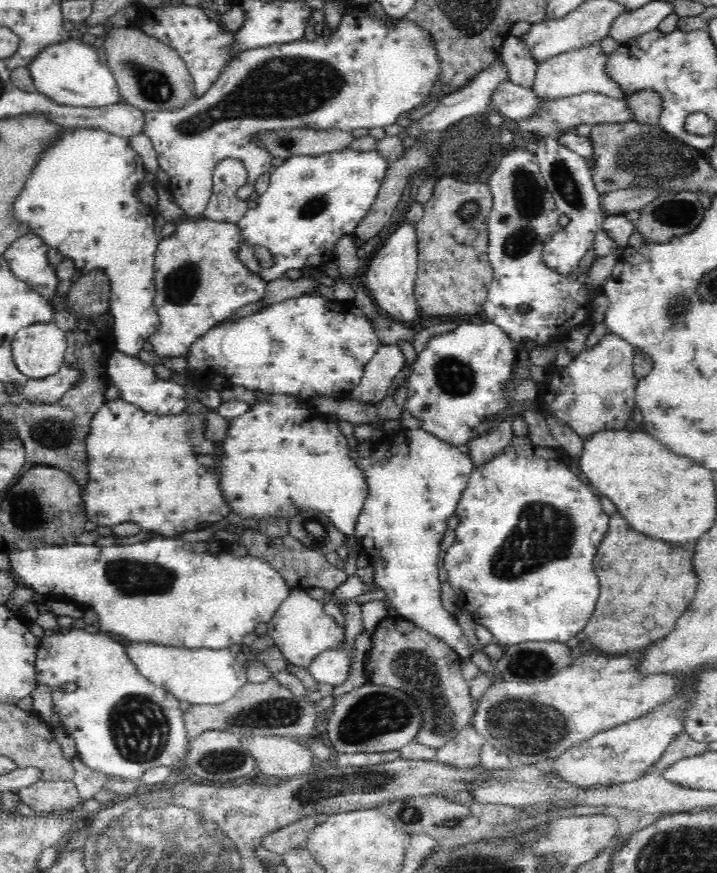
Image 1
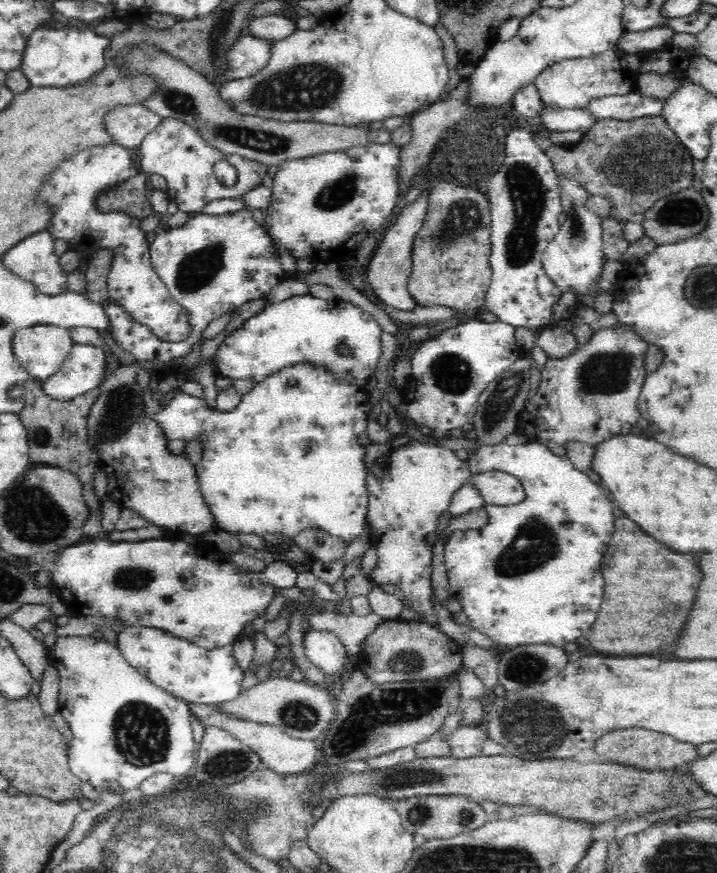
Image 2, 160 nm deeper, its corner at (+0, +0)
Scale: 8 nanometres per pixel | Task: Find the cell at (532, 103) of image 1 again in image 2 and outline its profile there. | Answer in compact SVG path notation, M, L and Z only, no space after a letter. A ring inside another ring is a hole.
M542 104L540 119L544 121L544 125L548 130L562 132L576 130L584 134L597 121L588 109L548 108L545 104Z

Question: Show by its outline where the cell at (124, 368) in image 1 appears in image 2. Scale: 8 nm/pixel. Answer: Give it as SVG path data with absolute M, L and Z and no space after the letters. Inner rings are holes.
M299 362L286 366L284 370L280 370L280 372L272 374L272 376L268 376L266 380L256 383L250 392L242 395L238 406L235 406L231 411L220 411L218 407L210 407L203 396L191 396L181 390L171 398L167 405L162 406L160 405L160 397L162 394L160 394L160 391L158 391L153 384L144 389L142 401L144 401L144 416L159 422L168 441L185 440L185 442L190 442L190 440L194 440L194 438L198 438L198 436L201 438L203 453L201 460L198 462L198 465L196 465L196 474L198 475L200 492L209 505L210 511L212 511L216 528L220 528L224 532L228 532L228 534L237 535L242 533L257 534L258 536L264 536L264 534L282 534L282 536L292 539L296 538L303 530L314 528L328 532L332 536L337 536L350 543L364 532L364 524L366 524L369 510L368 488L366 488L367 472L366 468L364 468L366 446L358 442L358 436L364 434L364 432L366 433L366 424L368 424L368 420L370 419L370 405L368 405L369 395L370 391L366 386L357 387L350 385L348 382L343 382L335 378L335 375L331 374L329 369L325 368L324 365ZM289 379L296 379L298 383L290 387L290 385L288 385Z

